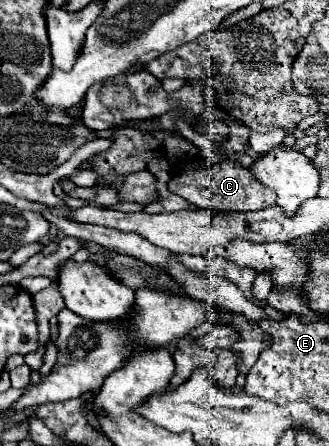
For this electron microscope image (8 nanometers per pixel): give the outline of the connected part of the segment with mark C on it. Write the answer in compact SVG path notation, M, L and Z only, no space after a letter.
M225 160L218 164L209 164L202 170L180 172L170 180L170 192L186 198L190 204L196 204L206 210L218 212L256 212L276 204L276 192L268 186L260 186L260 180L239 162Z

